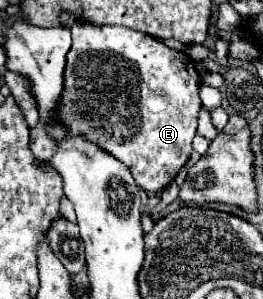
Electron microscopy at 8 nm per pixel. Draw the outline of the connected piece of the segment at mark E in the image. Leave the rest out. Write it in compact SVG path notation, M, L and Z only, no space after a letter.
M77 21L71 27L73 47L67 53L67 93L63 93L63 109L59 109L59 117L71 125L71 133L81 133L83 137L91 137L97 145L103 145L113 157L123 161L137 185L145 191L157 193L165 189L179 169L189 159L191 141L197 133L197 115L201 111L199 85L201 77L195 69L195 61L187 57L183 51L169 49L159 39L117 25L91 25Z

